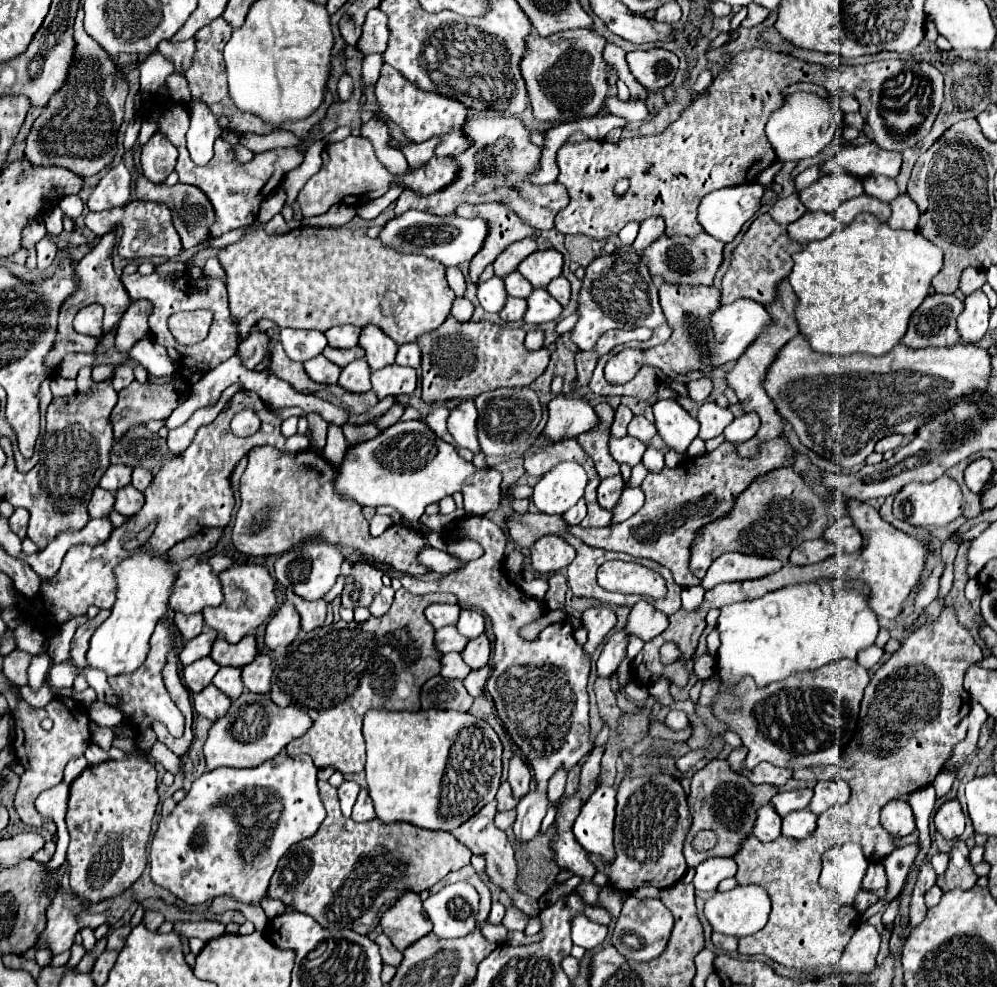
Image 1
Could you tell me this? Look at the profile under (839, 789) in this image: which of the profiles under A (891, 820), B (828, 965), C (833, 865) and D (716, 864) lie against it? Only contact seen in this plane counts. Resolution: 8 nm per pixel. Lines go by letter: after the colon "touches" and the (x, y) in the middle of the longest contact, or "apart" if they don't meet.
A: apart
B: touches (836, 804)
C: apart
D: apart

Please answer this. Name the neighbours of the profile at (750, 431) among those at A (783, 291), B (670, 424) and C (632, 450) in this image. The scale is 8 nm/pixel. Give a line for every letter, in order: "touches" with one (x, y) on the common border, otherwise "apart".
A: touches (758, 427)
B: apart
C: apart

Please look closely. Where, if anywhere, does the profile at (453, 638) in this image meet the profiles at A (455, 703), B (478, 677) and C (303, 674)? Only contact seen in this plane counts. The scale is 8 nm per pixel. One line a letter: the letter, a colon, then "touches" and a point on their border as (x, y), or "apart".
A: apart
B: apart
C: touches (434, 644)

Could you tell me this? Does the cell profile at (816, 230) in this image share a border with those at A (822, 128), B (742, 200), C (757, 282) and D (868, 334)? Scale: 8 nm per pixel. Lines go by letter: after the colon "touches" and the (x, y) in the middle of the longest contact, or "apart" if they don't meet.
A: apart
B: apart
C: touches (792, 238)
D: touches (821, 238)

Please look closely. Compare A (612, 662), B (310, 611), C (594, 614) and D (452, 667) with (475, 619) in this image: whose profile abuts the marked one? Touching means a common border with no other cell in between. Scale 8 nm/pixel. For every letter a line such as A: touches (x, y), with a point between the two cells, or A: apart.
A: apart
B: apart
C: apart
D: apart

